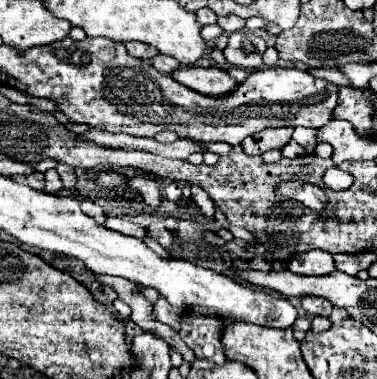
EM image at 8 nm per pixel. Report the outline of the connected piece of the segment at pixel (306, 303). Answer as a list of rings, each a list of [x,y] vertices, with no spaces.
[[[302,297],[302,307],[308,315],[328,317],[332,313],[332,303],[328,303],[324,297]]]

